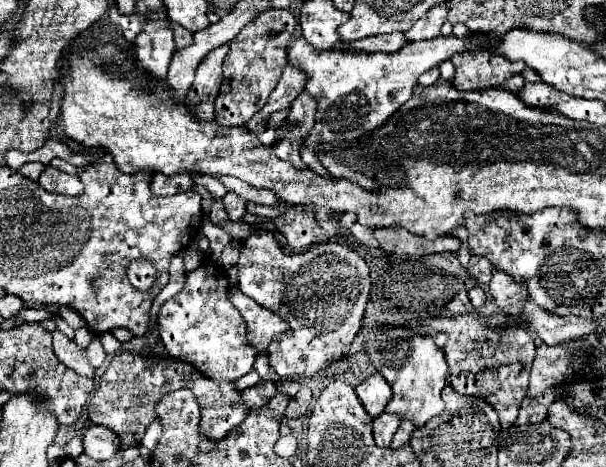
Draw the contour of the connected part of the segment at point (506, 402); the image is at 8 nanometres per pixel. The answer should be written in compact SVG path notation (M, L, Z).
M458 314L449 320L428 319L425 322L436 333L448 334L444 352L446 352L446 362L450 366L452 388L460 394L478 396L486 400L490 406L494 406L498 410L500 424L504 428L514 424L520 410L520 402L528 392L528 376L536 354L536 344L532 334L524 326L508 326L508 328L484 326L482 316L476 314Z

